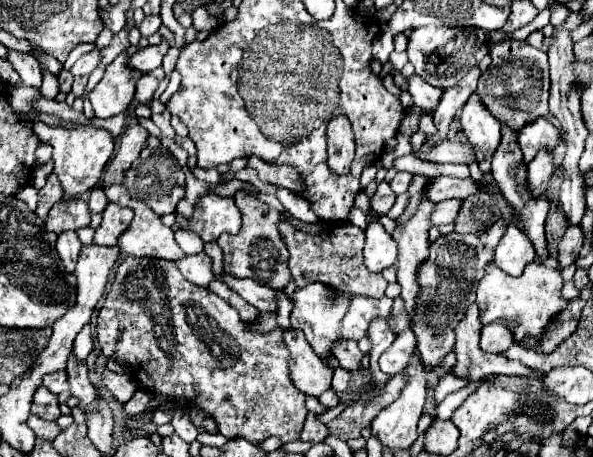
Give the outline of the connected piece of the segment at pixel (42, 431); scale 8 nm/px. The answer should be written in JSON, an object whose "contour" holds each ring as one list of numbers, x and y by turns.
{"contour":[[29,416,29,422,27,424,35,432,35,436,45,438,45,440,53,440,61,432,55,422,47,422,47,420,41,420,37,416]]}

